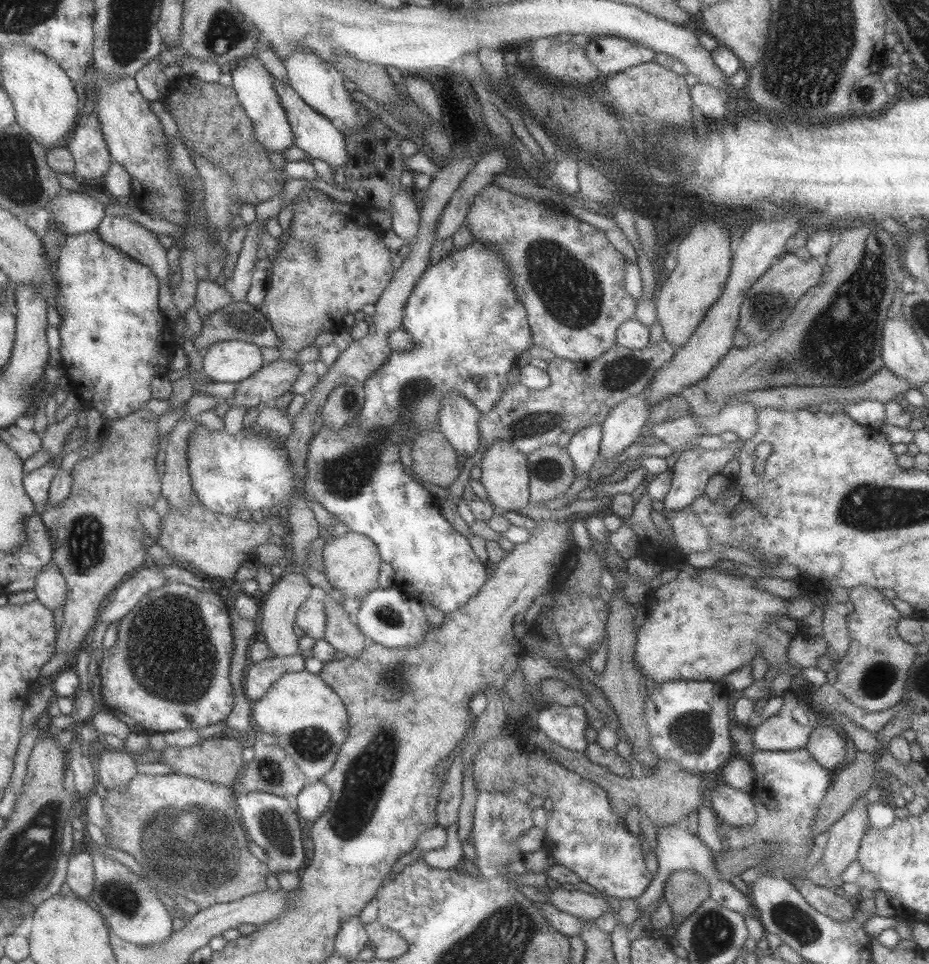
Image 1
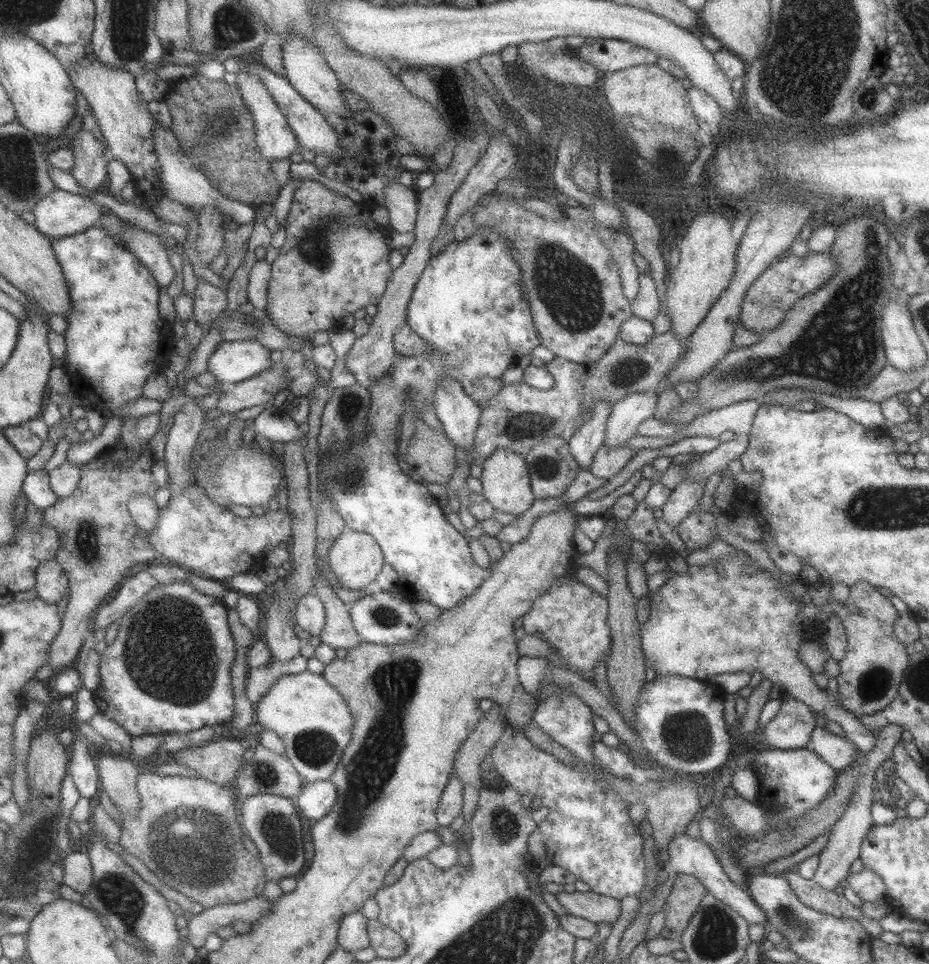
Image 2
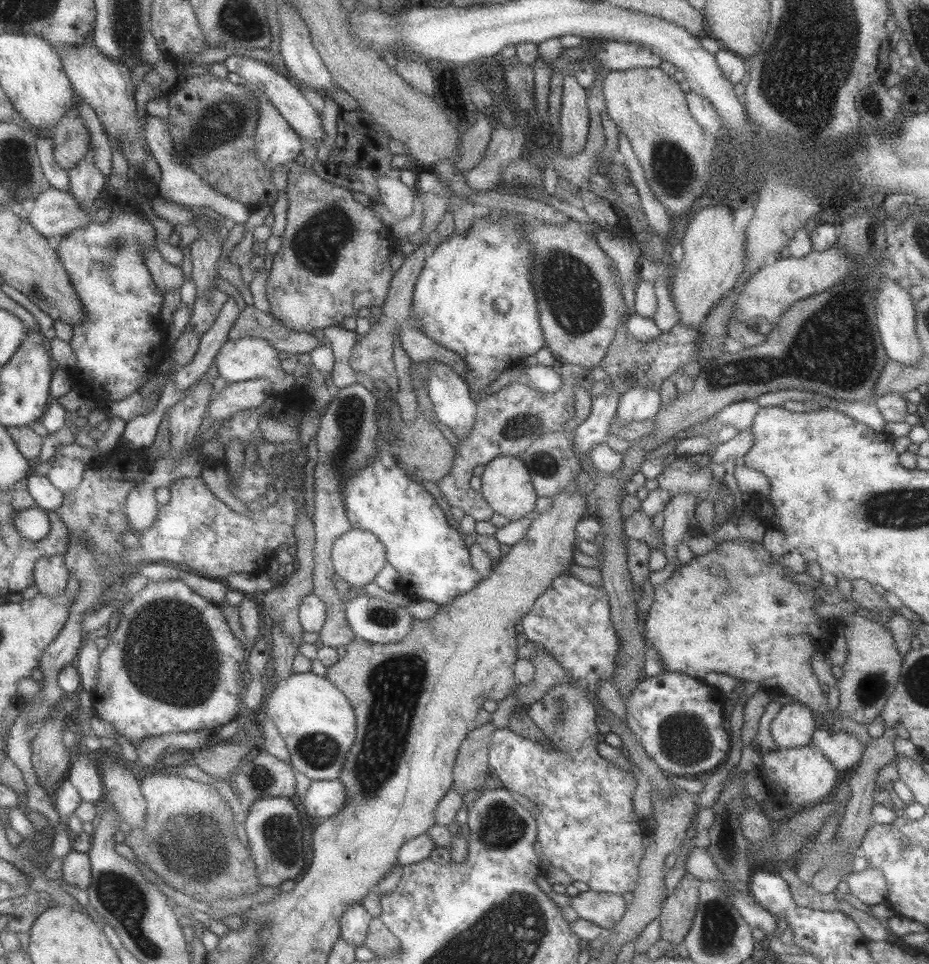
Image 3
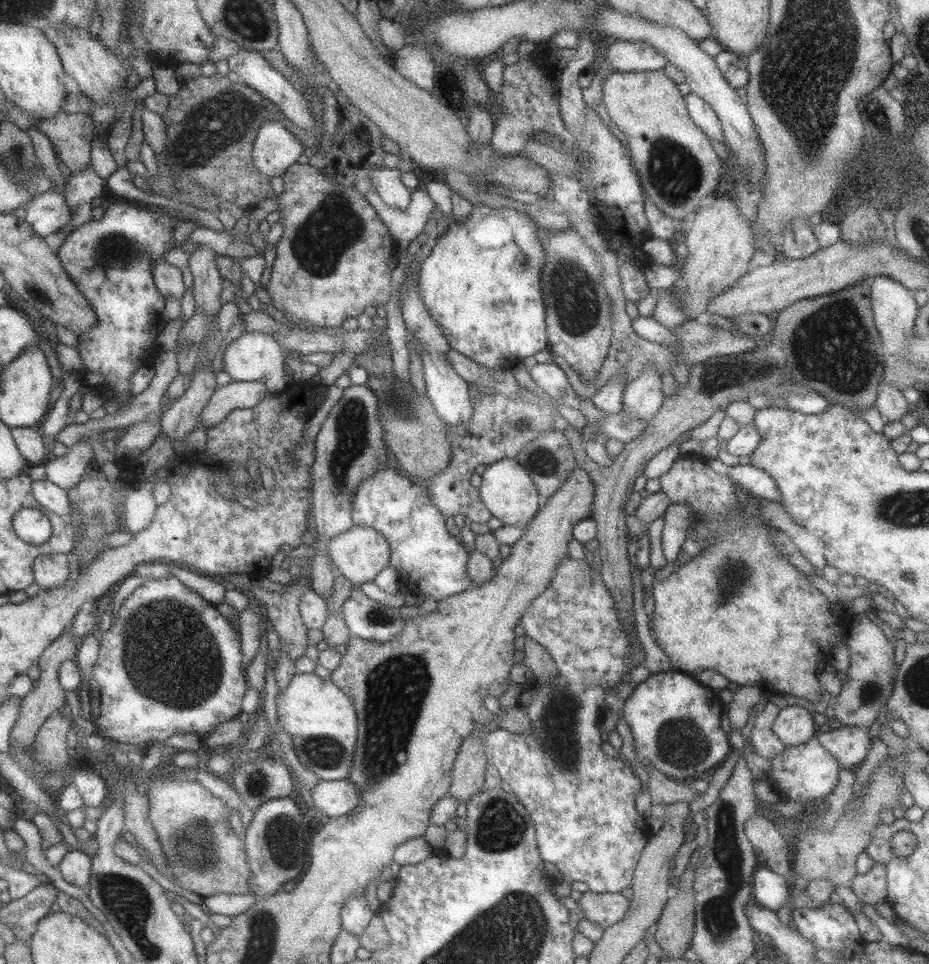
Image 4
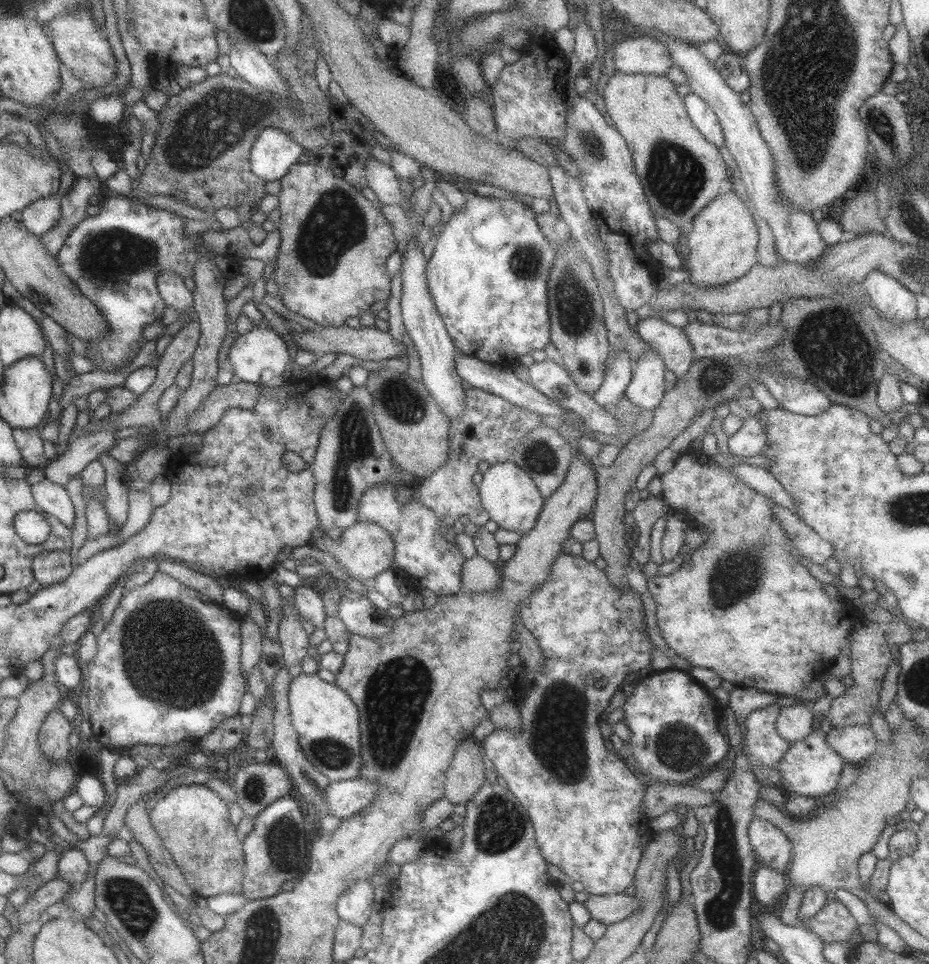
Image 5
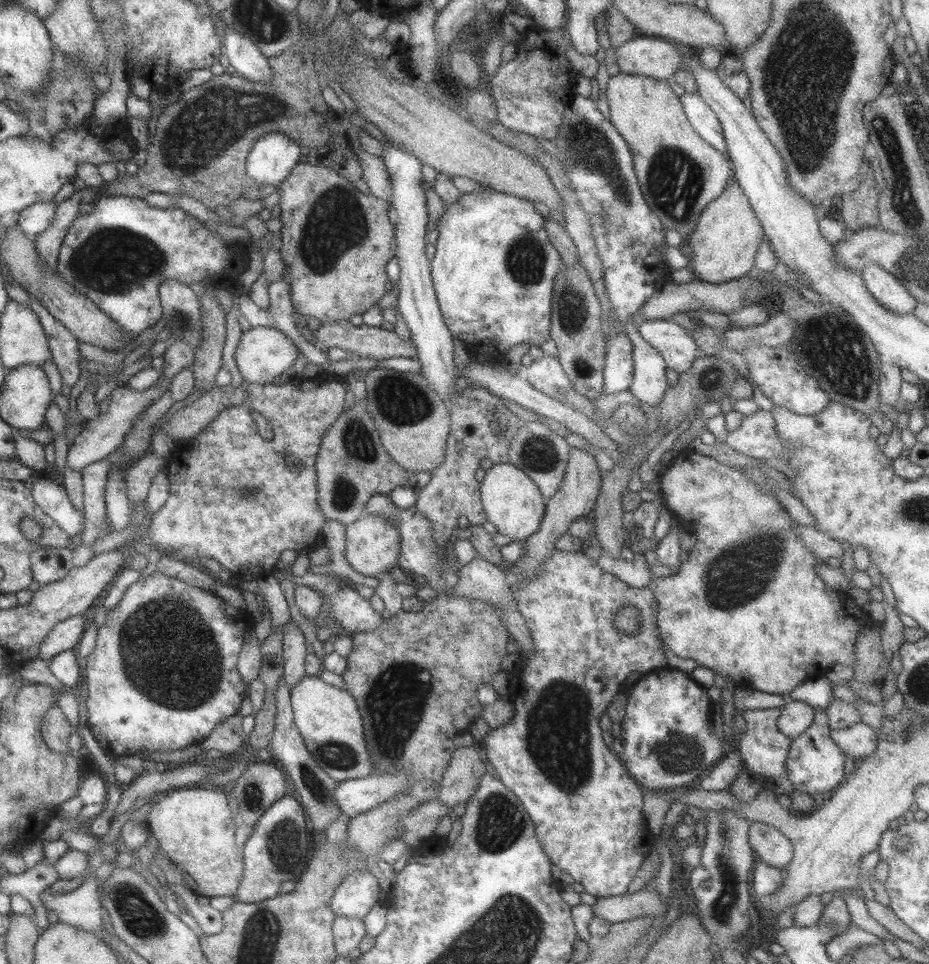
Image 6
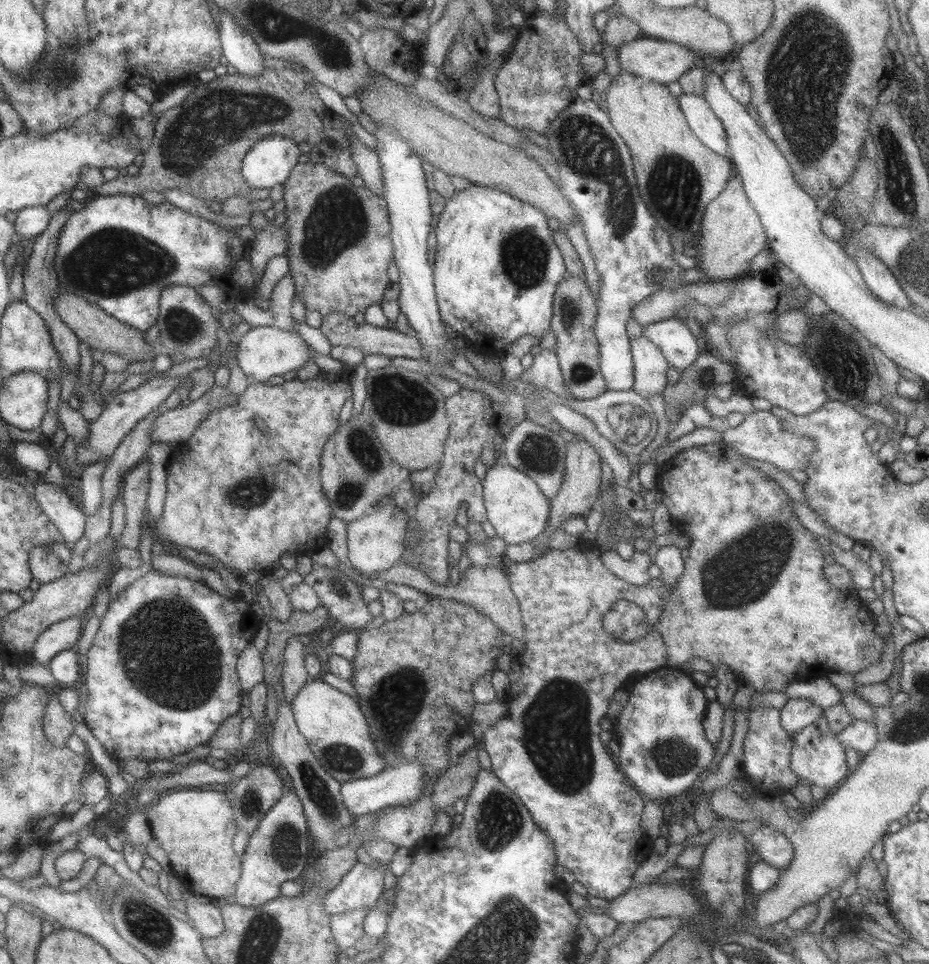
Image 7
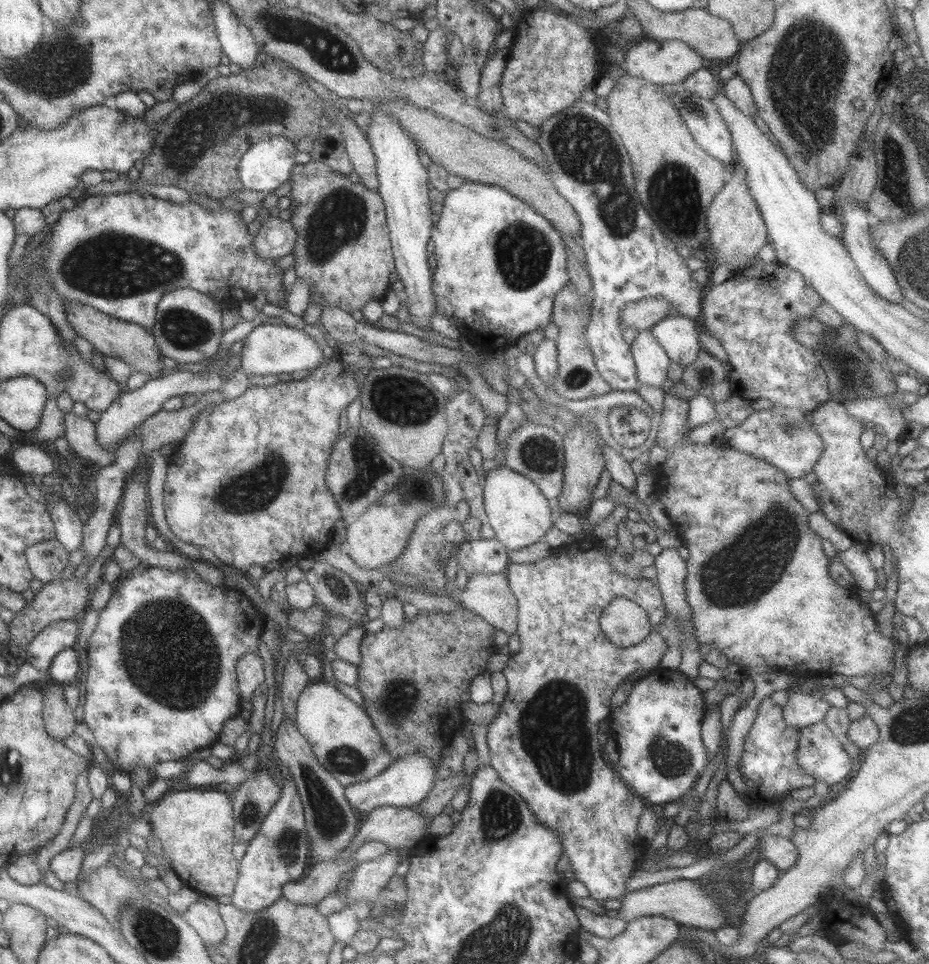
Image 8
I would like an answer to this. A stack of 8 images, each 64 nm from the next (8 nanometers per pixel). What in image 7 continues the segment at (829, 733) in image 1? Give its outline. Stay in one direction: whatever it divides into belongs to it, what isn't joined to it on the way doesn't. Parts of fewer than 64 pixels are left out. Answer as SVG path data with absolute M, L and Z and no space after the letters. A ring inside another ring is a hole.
M855 720L840 730L836 738L843 749L853 749L859 755L867 755L876 744L876 729L873 722Z

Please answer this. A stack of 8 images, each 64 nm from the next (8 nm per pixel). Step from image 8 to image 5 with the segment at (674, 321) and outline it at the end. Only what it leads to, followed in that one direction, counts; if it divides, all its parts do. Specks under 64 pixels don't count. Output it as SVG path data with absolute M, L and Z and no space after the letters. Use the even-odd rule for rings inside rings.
M648 317L638 320L635 326L637 336L661 358L667 370L678 379L683 378L693 363L693 349L679 327L665 321Z

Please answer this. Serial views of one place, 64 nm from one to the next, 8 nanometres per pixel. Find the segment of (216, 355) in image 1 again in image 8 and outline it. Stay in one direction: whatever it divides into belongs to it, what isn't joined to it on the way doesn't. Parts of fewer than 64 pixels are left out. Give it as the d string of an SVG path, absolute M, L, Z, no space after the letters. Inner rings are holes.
M257 325L243 339L240 369L250 378L267 374L290 374L297 370L314 369L323 362L323 352L316 342L303 330L289 328L286 325Z

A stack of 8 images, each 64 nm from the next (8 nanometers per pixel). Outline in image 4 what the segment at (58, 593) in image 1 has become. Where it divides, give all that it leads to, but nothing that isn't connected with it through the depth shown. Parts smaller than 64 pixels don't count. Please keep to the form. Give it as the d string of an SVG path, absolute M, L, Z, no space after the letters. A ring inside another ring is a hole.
M60 553L37 556L32 566L34 583L41 590L65 586L69 581L69 559L69 554Z

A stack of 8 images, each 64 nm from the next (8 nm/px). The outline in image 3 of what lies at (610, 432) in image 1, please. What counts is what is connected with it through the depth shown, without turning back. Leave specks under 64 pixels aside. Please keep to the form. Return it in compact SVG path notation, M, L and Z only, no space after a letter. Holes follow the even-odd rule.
M632 388L618 396L619 404L614 418L617 423L653 419L662 406L660 394L652 388Z

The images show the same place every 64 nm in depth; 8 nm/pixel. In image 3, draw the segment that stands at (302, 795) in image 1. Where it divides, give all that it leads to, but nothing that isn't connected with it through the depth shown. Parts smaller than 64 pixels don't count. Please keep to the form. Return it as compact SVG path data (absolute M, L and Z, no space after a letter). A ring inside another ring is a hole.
M336 779L311 781L301 804L310 817L329 817L343 808L345 791Z

